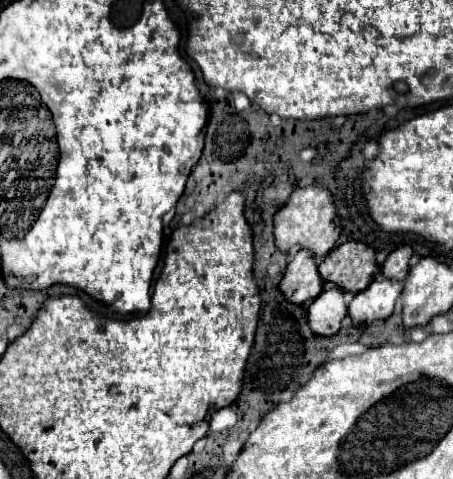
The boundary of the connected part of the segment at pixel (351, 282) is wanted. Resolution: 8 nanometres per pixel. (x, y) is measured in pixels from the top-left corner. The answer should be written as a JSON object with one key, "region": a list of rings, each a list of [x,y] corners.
{"region":[[[356,240],[334,248],[320,264],[320,276],[328,282],[338,284],[346,292],[362,292],[368,284],[380,276],[380,266],[376,262],[376,250]]]}

